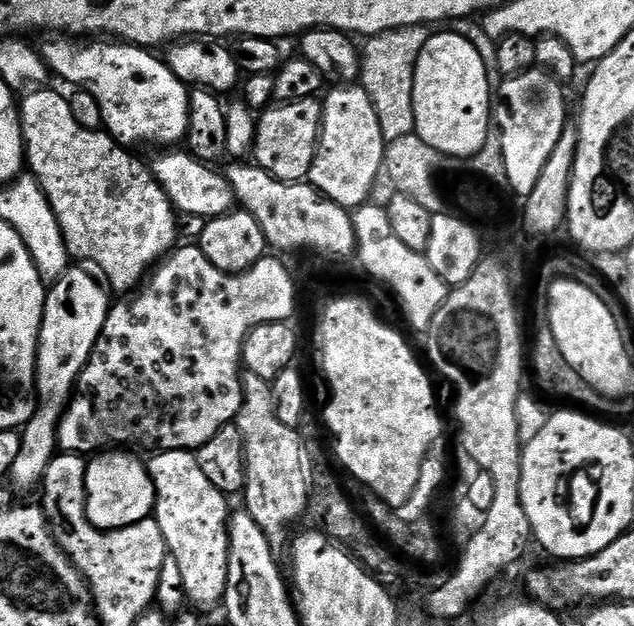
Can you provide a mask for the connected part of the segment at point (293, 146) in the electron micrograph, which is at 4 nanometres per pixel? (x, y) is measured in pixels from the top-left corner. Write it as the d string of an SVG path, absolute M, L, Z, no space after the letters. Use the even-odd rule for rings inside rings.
M301 99L295 103L279 103L265 108L257 116L253 162L270 175L289 183L303 182L309 176L314 158L318 156L318 141L322 134L322 99Z

